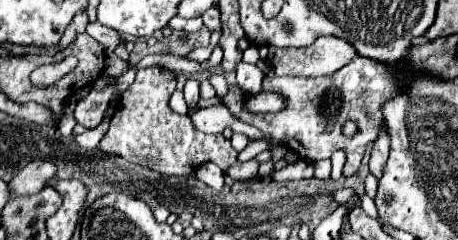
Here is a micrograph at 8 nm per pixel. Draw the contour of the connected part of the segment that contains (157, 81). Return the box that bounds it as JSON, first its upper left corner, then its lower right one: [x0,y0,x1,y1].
[99,65,237,171]

